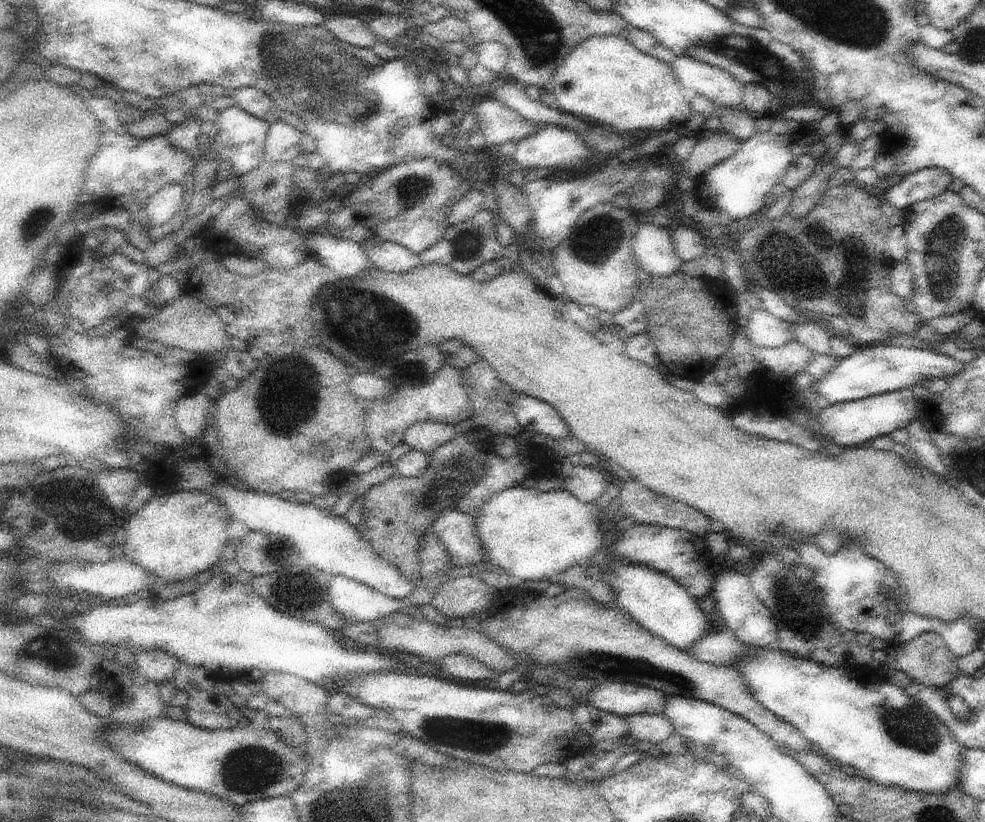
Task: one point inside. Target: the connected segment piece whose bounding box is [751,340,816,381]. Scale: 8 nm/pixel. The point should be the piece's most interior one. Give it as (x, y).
(793, 358)

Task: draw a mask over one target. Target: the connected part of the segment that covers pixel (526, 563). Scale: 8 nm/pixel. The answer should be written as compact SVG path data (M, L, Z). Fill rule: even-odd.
M526 483L524 485L519 485L503 492L500 492L498 495L495 495L486 505L482 512L482 517L478 520L477 530L478 535L480 536L480 541L485 549L485 554L488 560L488 565L495 568L499 567L504 569L506 573L512 578L522 579L522 582L528 581L550 581L554 576L570 570L570 568L578 565L586 565L590 563L594 555L600 550L602 543L602 532L598 528L598 515L600 514L601 509L599 508L597 502L586 503L585 501L577 500L566 488L563 490L556 491L540 491L537 490L533 484Z

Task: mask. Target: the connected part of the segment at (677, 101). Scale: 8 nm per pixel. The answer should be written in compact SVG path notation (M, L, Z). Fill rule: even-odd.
M603 35L602 37L593 37L588 41L581 43L567 58L564 60L562 66L558 68L555 73L554 79L550 82L548 90L556 96L557 107L569 113L570 115L575 115L576 117L583 118L586 122L590 122L594 126L612 126L616 128L620 134L627 134L629 132L638 132L638 130L648 130L648 132L658 132L658 131L670 131L671 129L683 130L684 124L689 119L693 111L690 108L690 102L684 100L684 94L682 94L681 83L677 80L675 73L670 65L662 60L657 60L655 57L643 54L629 42L627 38L622 38L622 36L613 35Z

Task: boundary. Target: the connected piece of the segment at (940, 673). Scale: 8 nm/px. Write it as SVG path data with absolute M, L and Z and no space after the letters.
M924 632L921 636L906 642L906 644L898 644L894 648L894 658L896 658L898 666L913 682L925 686L944 687L961 675L957 664L958 658L949 650L944 638L934 632Z

